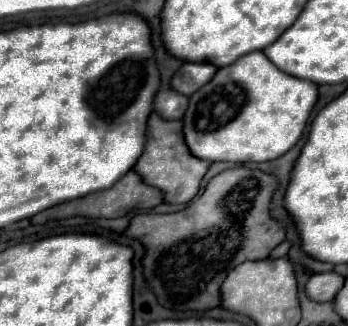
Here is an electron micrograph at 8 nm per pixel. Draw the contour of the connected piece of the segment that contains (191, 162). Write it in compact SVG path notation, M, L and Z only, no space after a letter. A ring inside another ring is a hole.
M151 113L147 121L145 151L133 167L133 171L139 173L147 185L157 187L163 193L163 203L187 203L189 199L193 199L199 191L201 177L211 165L189 153L183 141L181 127L183 127L181 121L163 121L161 117L157 117L157 113Z

